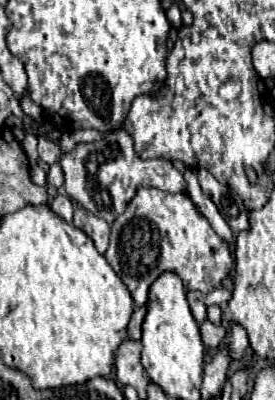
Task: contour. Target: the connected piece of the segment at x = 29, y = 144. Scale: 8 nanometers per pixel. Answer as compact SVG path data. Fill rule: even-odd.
M27 134L27 136L23 138L21 146L23 146L25 154L29 156L29 162L35 164L35 162L39 160L39 156L37 156L37 136L35 136L35 134Z

